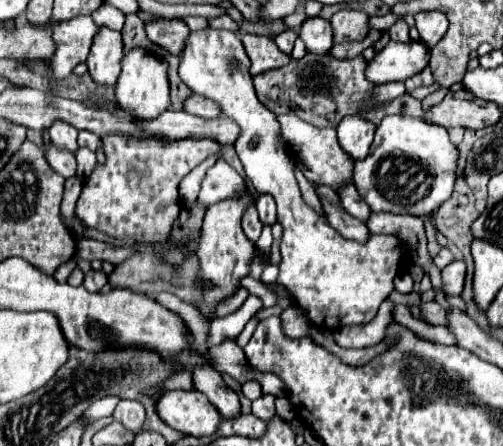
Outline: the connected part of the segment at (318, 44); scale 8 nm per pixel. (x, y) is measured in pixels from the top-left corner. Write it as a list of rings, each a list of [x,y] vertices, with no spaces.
[[[308,17],[300,27],[300,39],[310,53],[328,53],[332,47],[332,27],[322,17]]]

